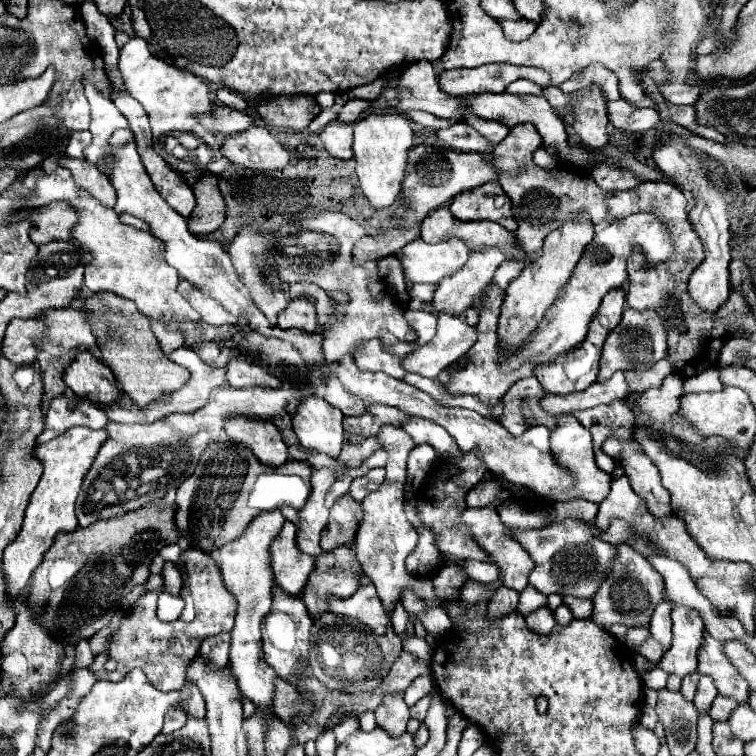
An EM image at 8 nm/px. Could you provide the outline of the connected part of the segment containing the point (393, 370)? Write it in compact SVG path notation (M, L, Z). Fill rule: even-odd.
M366 340L366 344L362 344L362 348L358 348L356 366L366 372L390 374L398 380L402 380L406 374L402 368L402 360L398 356L392 356L386 350L382 350L380 340Z

